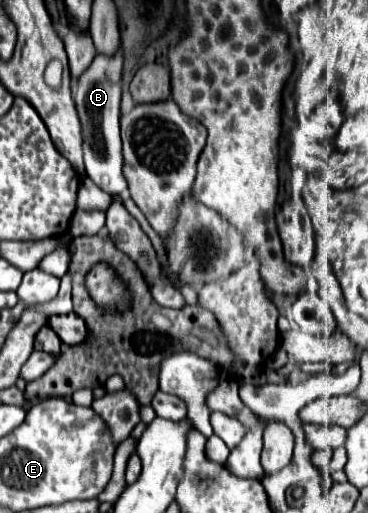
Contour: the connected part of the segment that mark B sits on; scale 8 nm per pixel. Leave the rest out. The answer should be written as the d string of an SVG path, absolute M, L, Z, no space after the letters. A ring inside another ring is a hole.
M121 50L113 58L105 58L101 54L95 56L93 64L81 76L81 82L73 88L73 100L77 104L79 120L83 126L83 152L85 152L85 168L87 176L109 194L123 194L127 190L127 180L123 174L123 150L119 136L119 102L121 102L121 66L123 54Z

